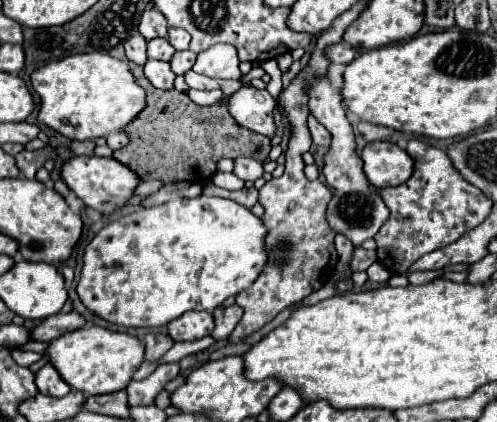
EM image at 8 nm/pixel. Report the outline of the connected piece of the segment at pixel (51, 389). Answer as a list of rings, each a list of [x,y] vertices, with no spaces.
[[[46,364],[36,372],[36,386],[38,386],[38,392],[54,398],[62,398],[70,392],[70,386],[60,378],[60,374],[50,364]]]

